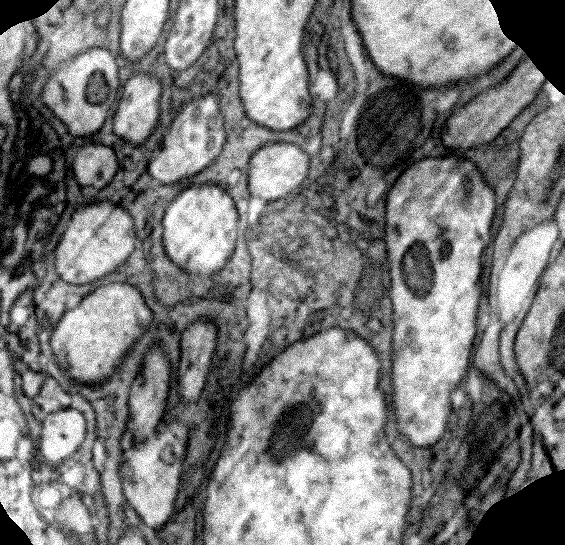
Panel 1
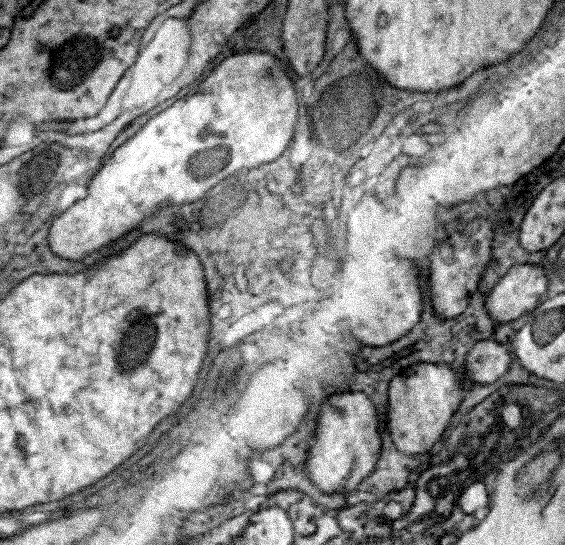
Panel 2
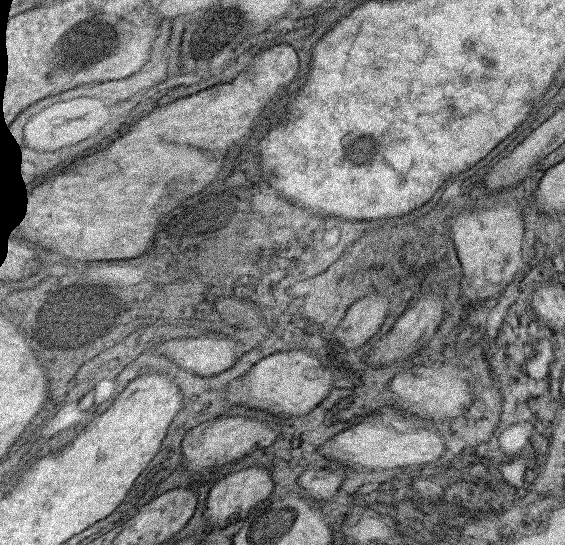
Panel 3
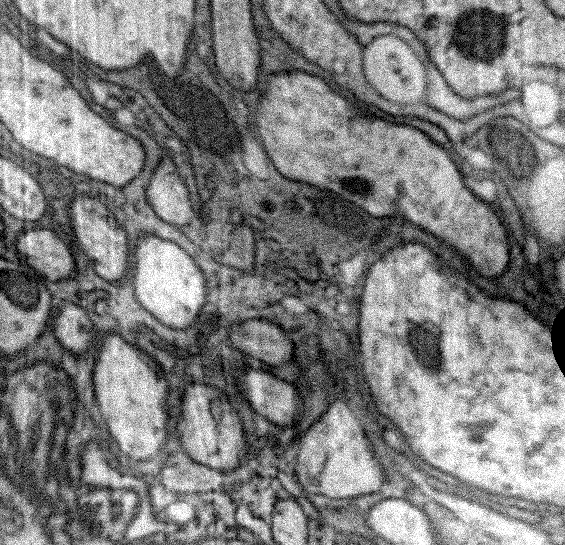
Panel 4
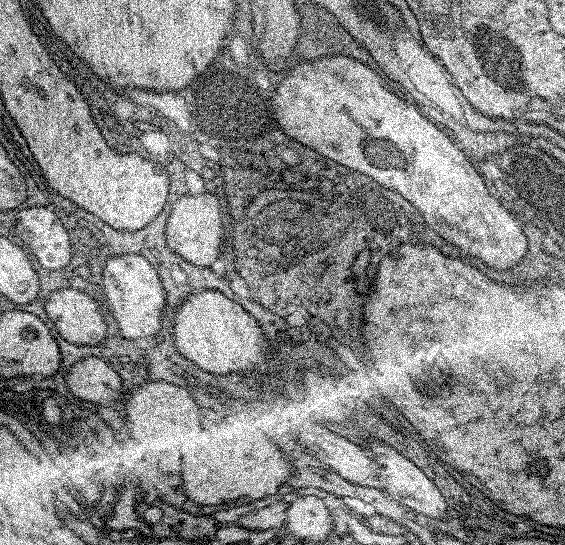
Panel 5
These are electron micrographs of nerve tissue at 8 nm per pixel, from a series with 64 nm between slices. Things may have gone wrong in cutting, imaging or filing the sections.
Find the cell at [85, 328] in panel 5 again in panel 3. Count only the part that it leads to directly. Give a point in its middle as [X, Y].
[231, 500]

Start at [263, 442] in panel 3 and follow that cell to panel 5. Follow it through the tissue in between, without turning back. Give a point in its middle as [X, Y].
[135, 295]

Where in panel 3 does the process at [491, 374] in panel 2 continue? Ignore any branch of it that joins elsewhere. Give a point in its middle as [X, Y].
[320, 484]

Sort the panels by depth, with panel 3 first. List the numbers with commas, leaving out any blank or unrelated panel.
3, 4, 2, 1, 5

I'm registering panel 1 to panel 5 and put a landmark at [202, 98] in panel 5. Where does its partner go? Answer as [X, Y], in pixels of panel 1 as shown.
[384, 107]

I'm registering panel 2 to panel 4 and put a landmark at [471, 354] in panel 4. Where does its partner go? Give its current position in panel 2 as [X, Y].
[88, 327]

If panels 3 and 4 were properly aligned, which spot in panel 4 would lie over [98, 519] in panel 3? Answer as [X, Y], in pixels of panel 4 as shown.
[12, 131]

